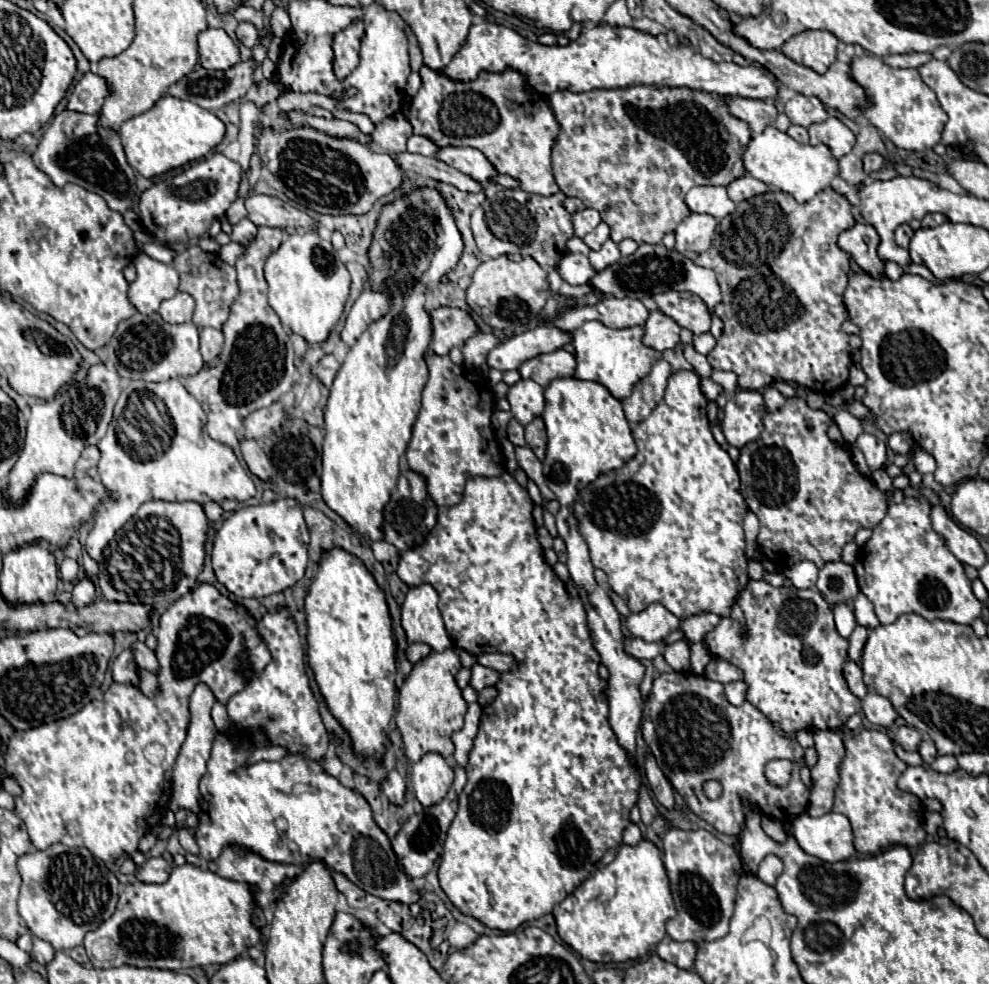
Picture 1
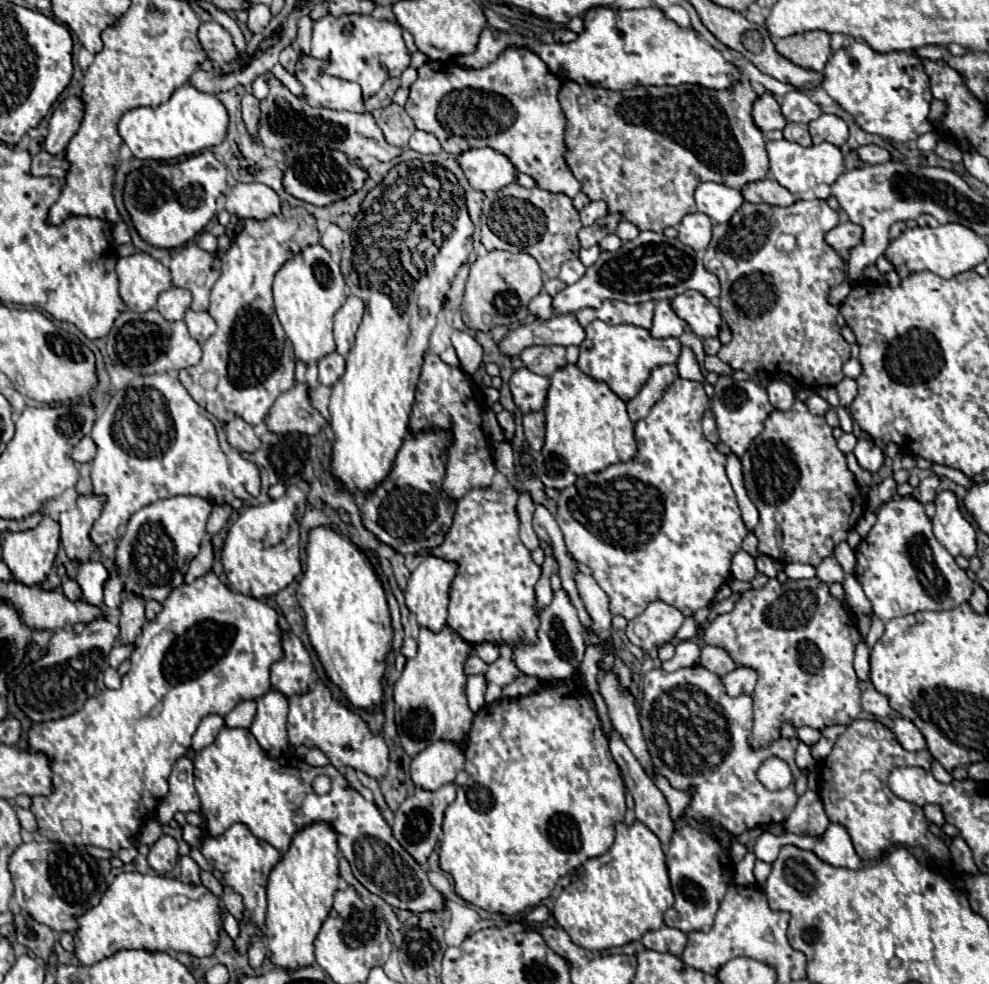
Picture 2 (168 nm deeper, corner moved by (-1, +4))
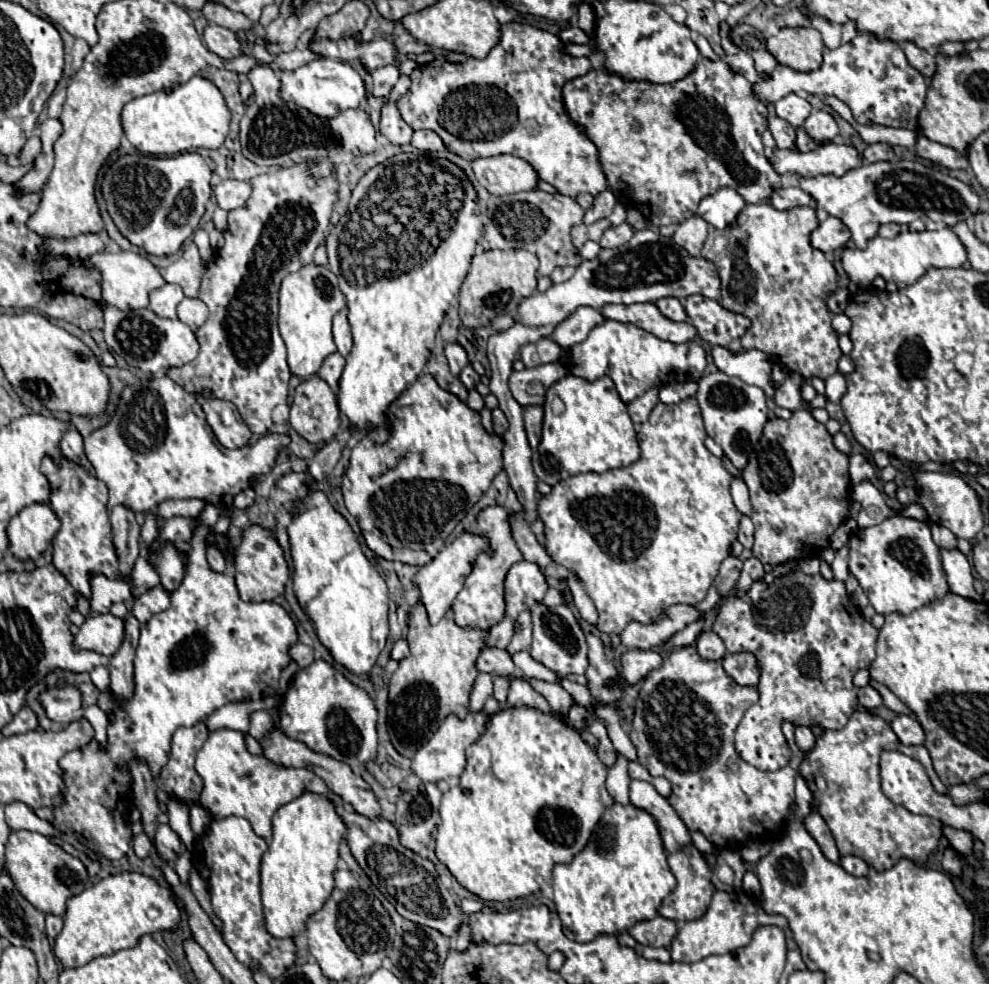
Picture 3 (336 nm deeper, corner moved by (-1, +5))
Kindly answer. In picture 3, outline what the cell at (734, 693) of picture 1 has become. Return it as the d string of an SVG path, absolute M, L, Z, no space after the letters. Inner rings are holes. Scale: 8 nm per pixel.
M741 651L741 653L727 653L723 657L723 669L739 683L739 685L751 685L755 687L759 683L761 669L757 665L757 659L753 653Z

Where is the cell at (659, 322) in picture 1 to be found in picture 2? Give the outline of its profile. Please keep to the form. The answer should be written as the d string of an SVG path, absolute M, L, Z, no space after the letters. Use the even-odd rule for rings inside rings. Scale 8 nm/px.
M659 300L655 304L655 316L653 316L653 338L679 338L685 330L685 322L671 310L671 304L667 300Z

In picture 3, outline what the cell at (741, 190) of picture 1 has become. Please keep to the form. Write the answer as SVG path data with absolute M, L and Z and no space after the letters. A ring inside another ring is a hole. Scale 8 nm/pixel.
M783 187L779 191L773 191L769 203L775 209L791 209L791 207L811 205L811 197L805 191L801 191L799 187Z

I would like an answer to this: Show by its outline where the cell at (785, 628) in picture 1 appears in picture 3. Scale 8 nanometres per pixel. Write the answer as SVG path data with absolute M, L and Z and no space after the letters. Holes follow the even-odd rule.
M799 569L779 577L771 585L757 581L745 595L725 597L717 609L713 631L723 639L729 653L751 651L759 661L759 701L743 715L735 733L735 747L743 761L761 771L777 771L791 759L791 751L781 731L781 723L785 719L795 725L817 723L823 729L839 729L847 723L851 713L857 709L857 687L853 685L853 675L859 669L867 669L875 659L875 641L879 635L879 631L865 621L861 611L851 603L843 581L827 581L821 573L805 575Z

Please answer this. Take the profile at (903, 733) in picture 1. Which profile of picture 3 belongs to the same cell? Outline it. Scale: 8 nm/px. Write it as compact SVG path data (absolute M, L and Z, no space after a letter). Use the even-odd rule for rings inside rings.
M897 715L893 721L891 721L891 727L895 731L895 735L899 737L899 741L903 745L921 745L925 741L925 733L919 725L917 719L913 717L907 717L907 715Z

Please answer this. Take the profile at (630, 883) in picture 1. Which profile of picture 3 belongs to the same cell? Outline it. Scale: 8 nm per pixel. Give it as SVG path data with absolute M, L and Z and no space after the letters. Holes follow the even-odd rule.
M613 803L603 811L585 849L571 863L553 867L551 885L565 935L585 943L599 931L615 935L639 921L653 919L659 903L673 891L675 877L667 867L667 853L653 815L631 803Z

